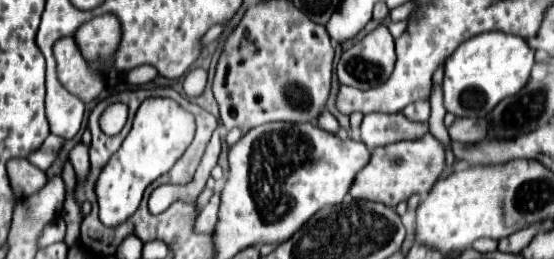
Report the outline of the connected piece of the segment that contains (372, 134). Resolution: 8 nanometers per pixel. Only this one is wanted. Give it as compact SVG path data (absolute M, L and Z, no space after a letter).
M403 112L397 114L367 114L361 122L361 140L373 150L399 140L423 138L429 132L427 122L413 122Z

